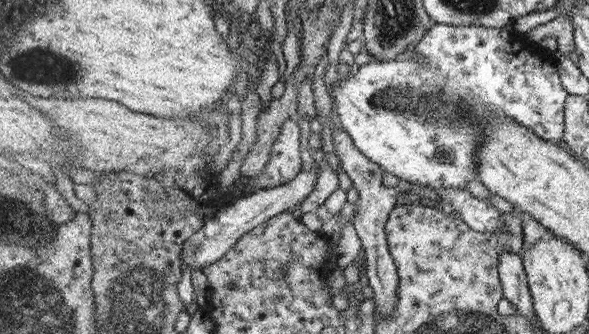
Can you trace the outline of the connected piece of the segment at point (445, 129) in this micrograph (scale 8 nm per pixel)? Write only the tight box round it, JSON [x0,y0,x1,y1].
[331,23,570,193]

